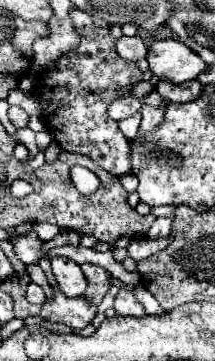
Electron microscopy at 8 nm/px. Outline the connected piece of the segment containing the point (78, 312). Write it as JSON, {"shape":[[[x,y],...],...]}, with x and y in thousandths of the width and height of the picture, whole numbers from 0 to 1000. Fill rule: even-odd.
{"shape":[[[251,801],[251,823],[214,828],[186,856],[186,884],[223,895],[288,895],[326,911],[391,911],[447,873],[447,850],[428,867],[428,845],[400,839],[391,823],[307,823],[288,806]]]}

